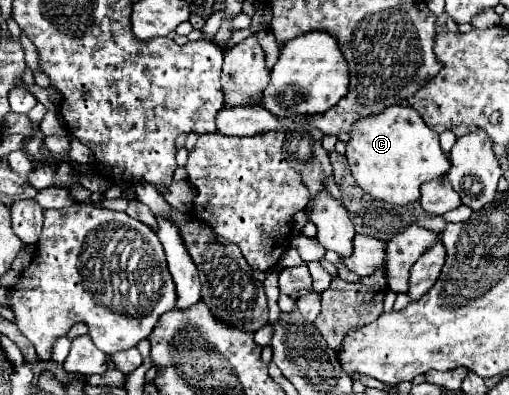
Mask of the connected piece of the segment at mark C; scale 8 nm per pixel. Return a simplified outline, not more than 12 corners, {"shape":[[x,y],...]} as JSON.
{"shape":[[409,105],[359,119],[347,161],[385,203],[451,167]]}

